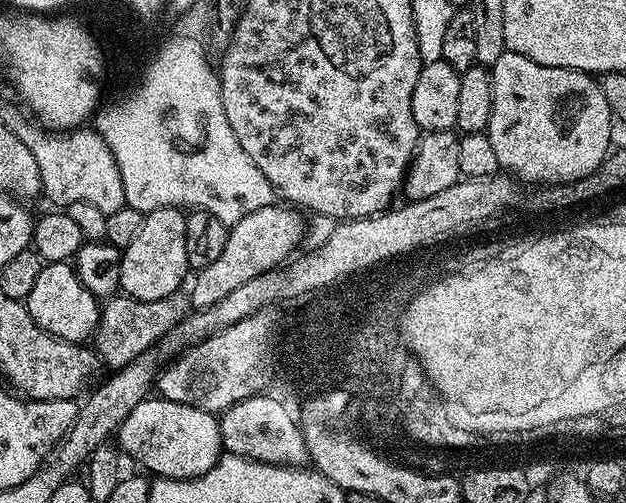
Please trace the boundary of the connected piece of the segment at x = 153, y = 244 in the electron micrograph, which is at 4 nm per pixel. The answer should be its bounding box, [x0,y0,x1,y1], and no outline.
[120,205,189,300]

